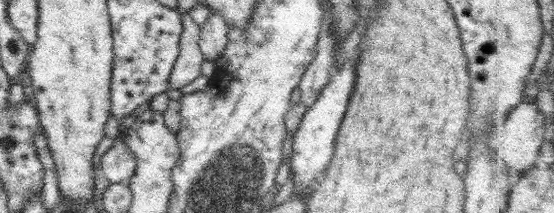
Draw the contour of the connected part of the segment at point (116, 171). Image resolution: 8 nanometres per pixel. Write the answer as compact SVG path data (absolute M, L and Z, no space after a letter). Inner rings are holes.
M114 140L112 146L100 158L100 169L110 183L127 182L136 169L136 156L125 140Z

